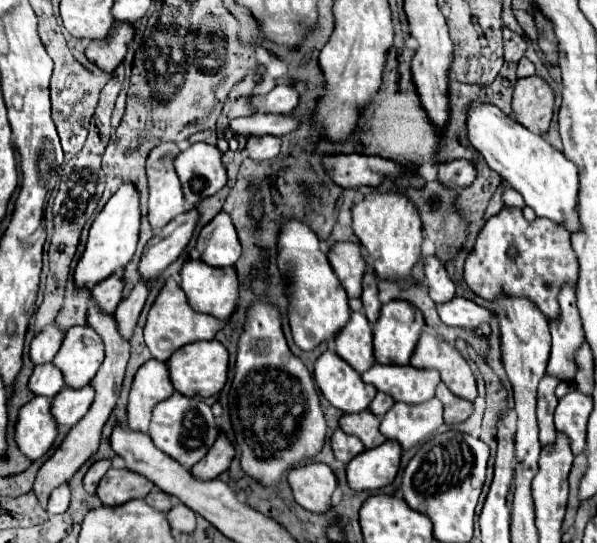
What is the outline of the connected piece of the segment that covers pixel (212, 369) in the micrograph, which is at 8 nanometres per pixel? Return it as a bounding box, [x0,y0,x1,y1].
[166,339,228,397]

